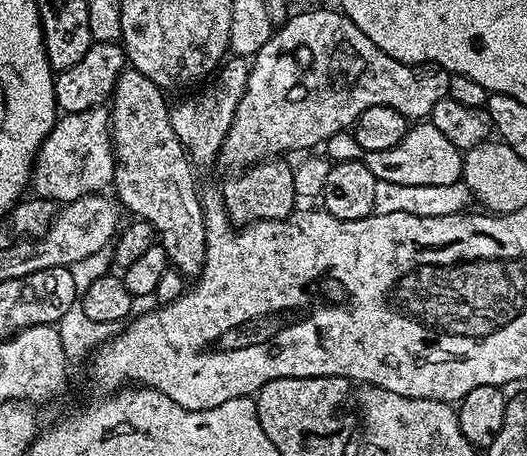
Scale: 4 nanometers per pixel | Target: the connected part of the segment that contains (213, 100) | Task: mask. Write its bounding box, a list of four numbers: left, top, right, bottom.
[169,59,249,165]

